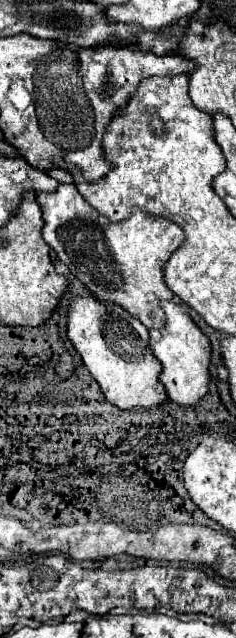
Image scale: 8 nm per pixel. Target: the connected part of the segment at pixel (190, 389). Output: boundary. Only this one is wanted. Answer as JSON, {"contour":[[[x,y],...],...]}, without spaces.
{"contour":[[[162,302],[162,310],[166,312],[166,326],[150,330],[150,348],[164,366],[160,382],[164,384],[168,398],[172,402],[180,406],[194,406],[206,396],[210,384],[210,356],[212,356],[210,340],[194,324],[194,320],[182,312],[178,304]]]}

